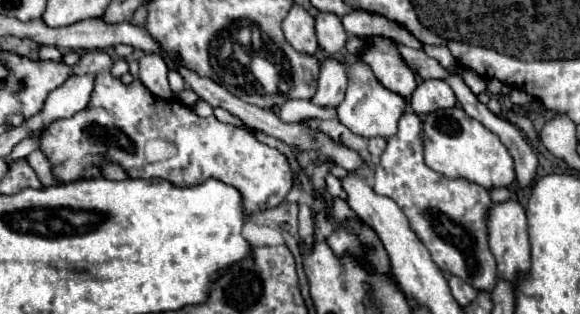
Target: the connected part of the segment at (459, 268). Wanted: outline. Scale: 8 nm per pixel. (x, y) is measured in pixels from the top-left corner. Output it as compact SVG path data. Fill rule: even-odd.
M404 113L398 121L398 133L388 137L388 145L374 171L374 191L386 195L398 203L410 221L410 227L418 239L428 247L434 263L448 275L456 275L470 283L478 291L492 291L496 285L496 261L488 247L486 237L486 209L492 205L488 191L468 179L448 179L442 173L426 167L422 157L422 121L416 113Z

